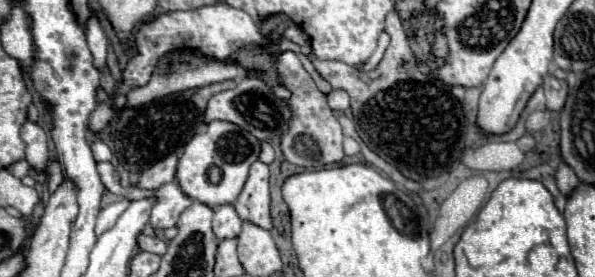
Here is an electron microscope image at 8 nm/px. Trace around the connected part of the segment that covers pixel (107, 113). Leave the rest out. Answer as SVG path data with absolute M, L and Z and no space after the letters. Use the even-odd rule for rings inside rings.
M98 104L96 110L90 114L90 130L100 132L116 114L120 114L120 112L114 112L110 104Z

